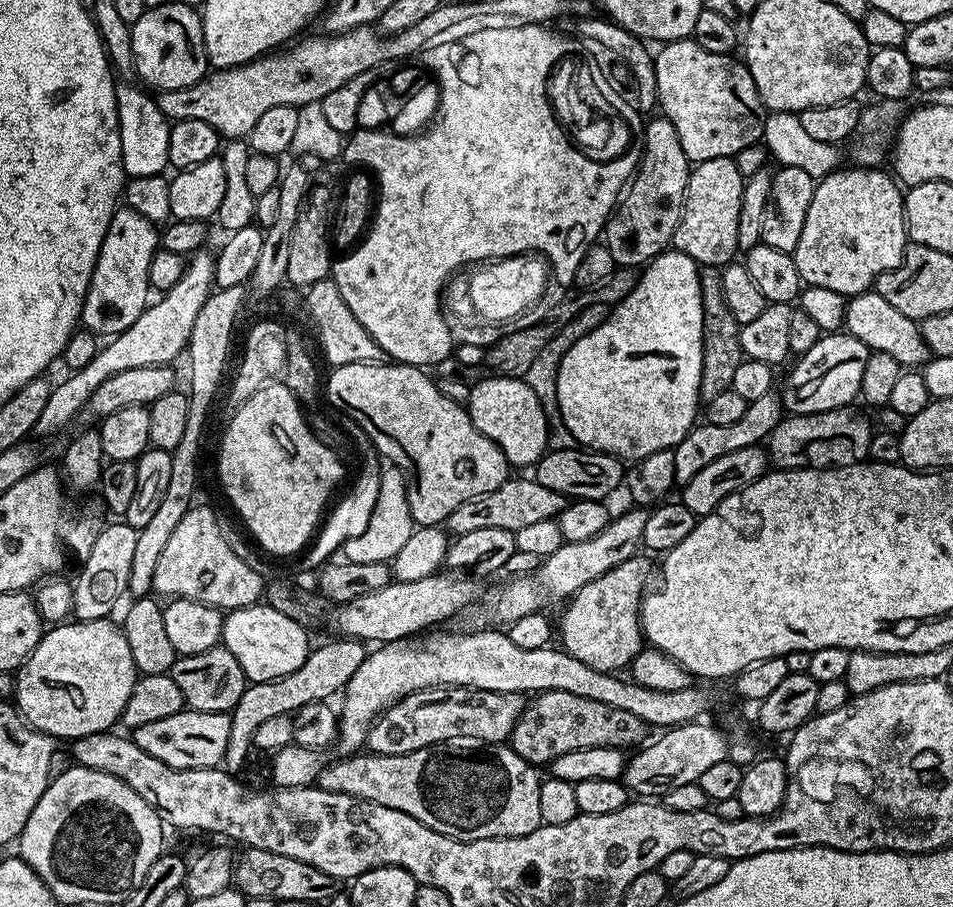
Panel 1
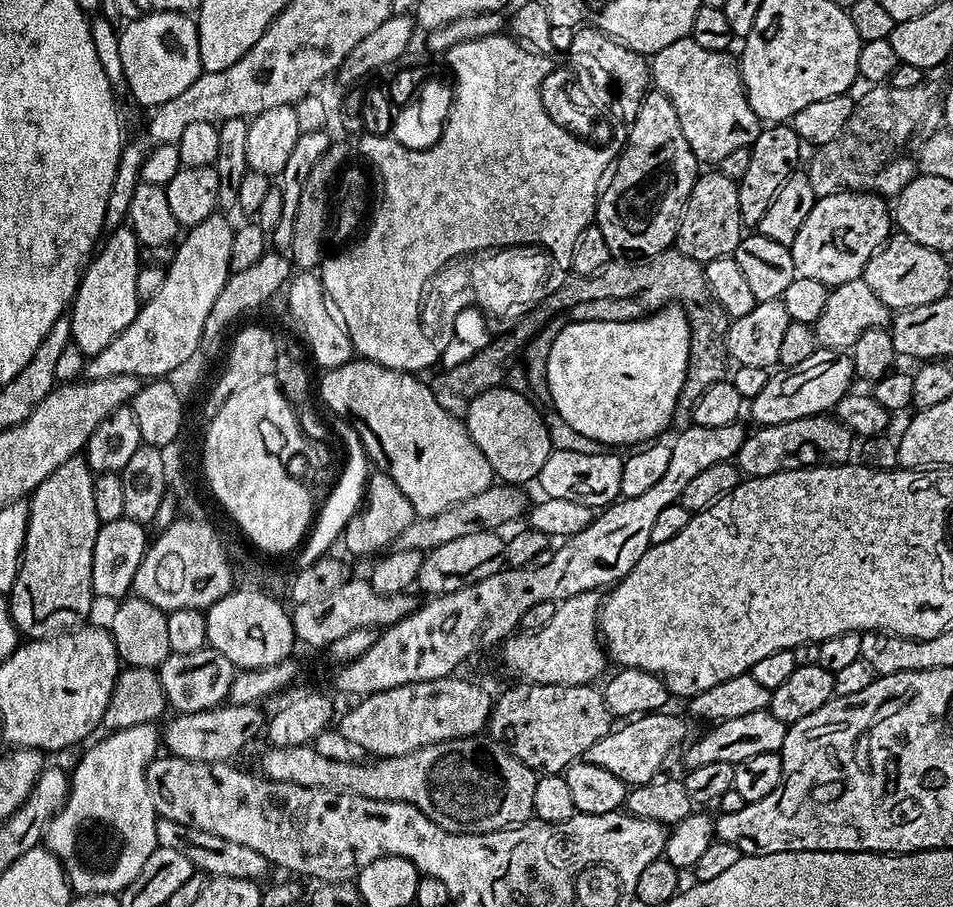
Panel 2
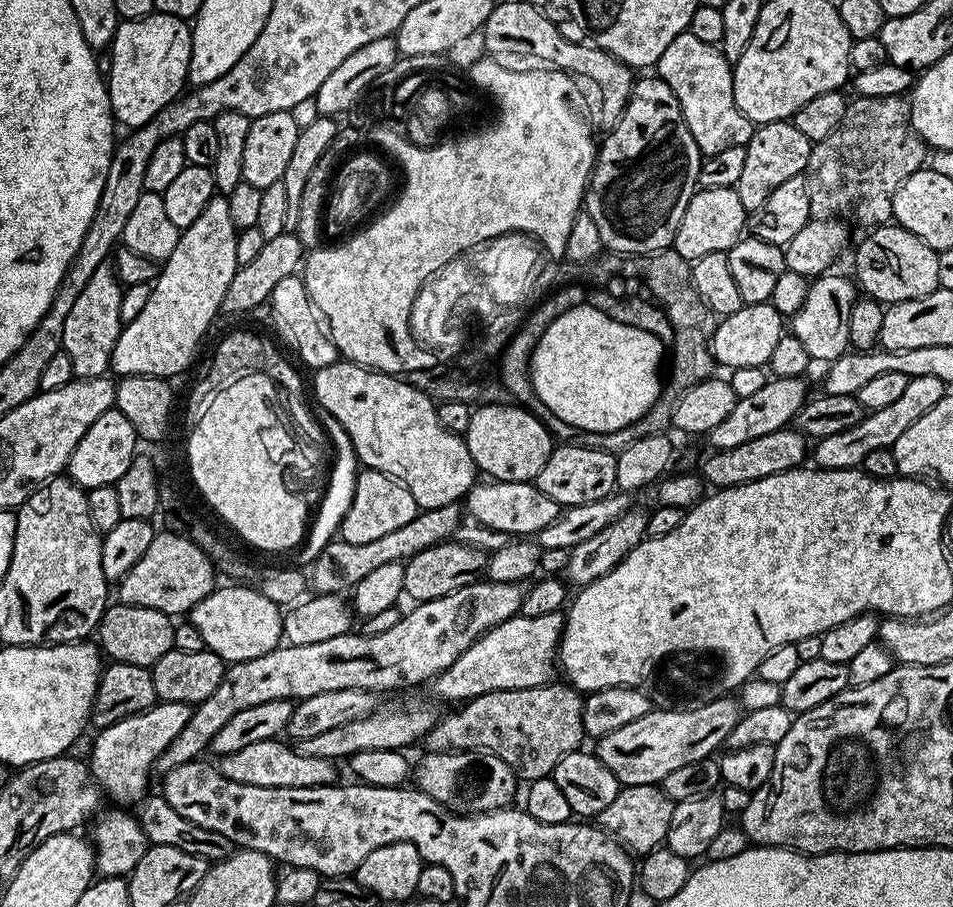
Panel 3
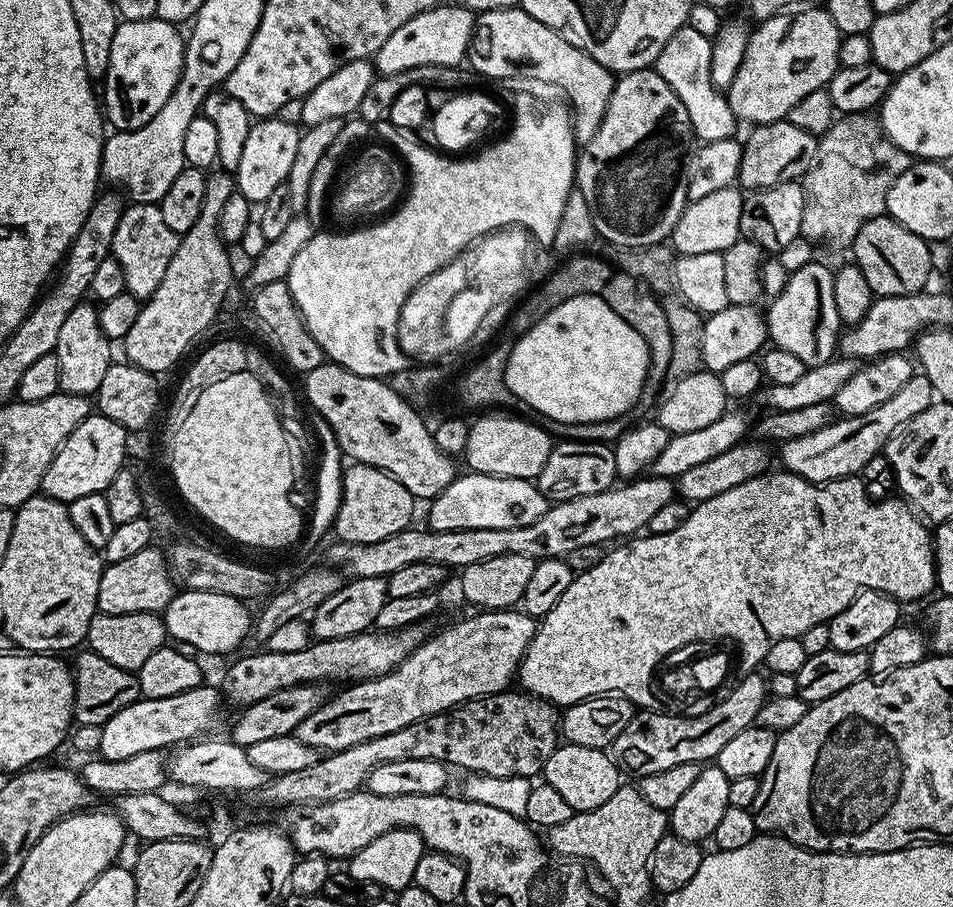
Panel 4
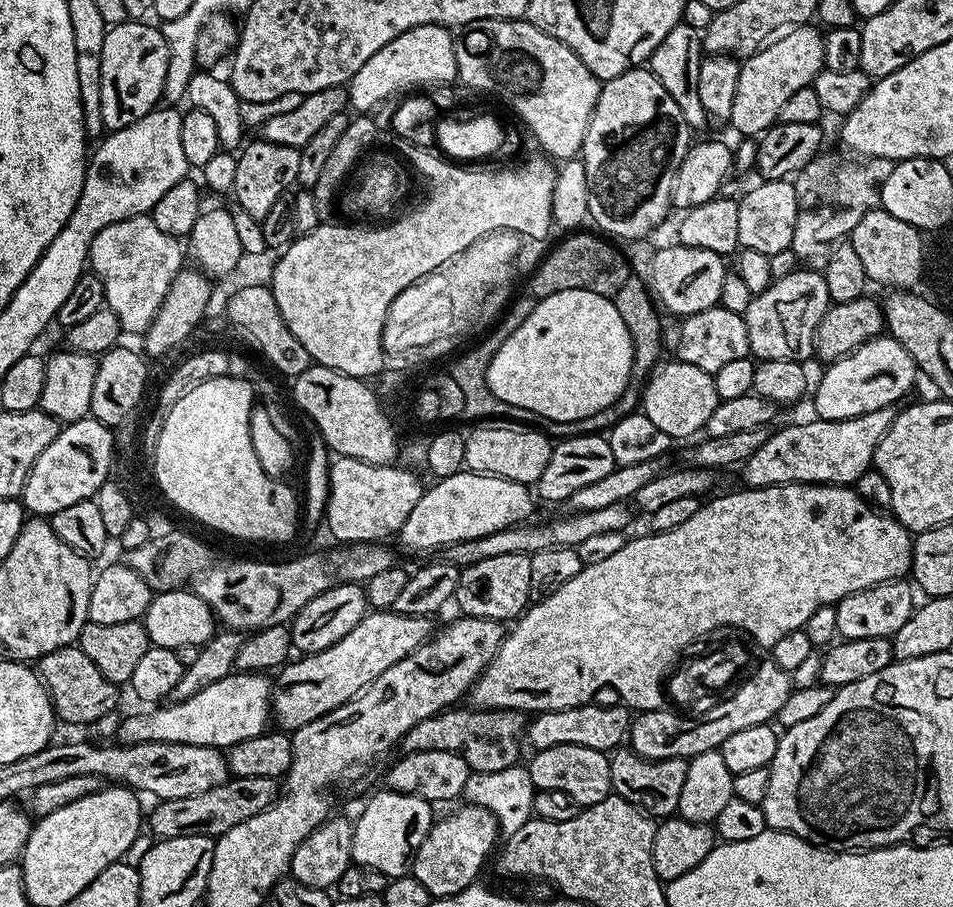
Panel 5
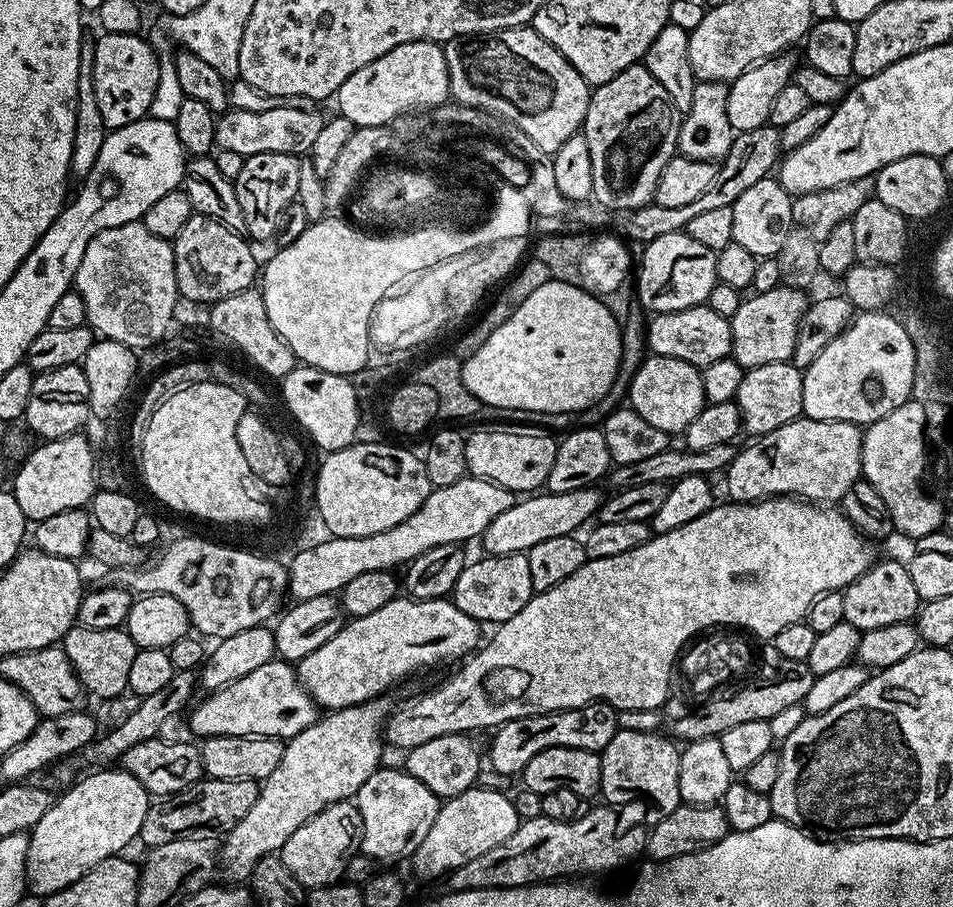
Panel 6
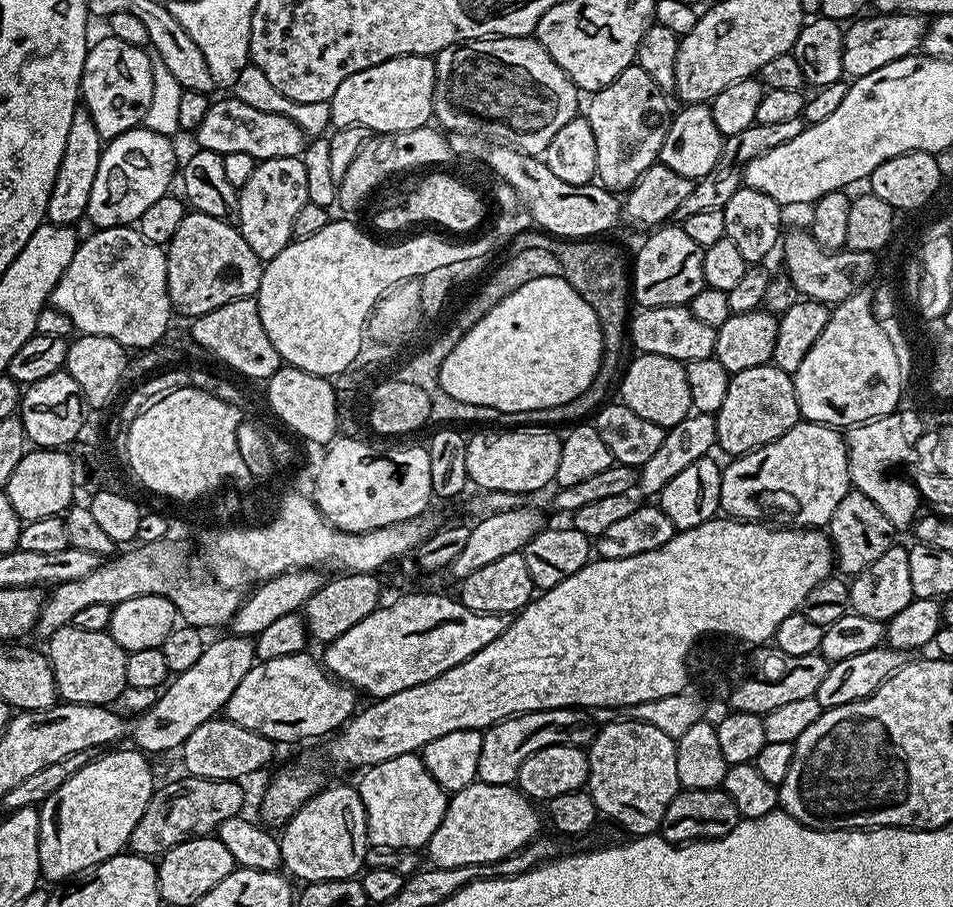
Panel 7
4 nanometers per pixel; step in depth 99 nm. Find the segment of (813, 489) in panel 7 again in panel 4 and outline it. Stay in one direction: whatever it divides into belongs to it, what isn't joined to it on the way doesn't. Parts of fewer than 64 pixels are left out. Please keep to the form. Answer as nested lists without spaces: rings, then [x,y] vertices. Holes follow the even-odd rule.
[[[914,374],[892,397],[886,398],[882,406],[874,406],[874,410],[866,410],[866,414],[838,418],[822,430],[802,434],[800,438],[787,440],[779,445],[780,460],[784,463],[781,464],[783,471],[792,472],[815,484],[841,480],[847,476],[859,477],[866,462],[883,453],[890,437],[899,432],[906,422],[918,418],[918,414],[922,414],[922,410],[929,408],[936,399],[936,391],[934,386],[930,386],[930,378]]]

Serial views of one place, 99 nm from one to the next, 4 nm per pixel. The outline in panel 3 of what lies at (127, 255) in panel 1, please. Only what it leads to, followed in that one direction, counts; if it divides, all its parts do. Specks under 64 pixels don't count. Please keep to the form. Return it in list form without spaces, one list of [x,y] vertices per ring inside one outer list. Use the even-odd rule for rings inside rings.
[[[105,262],[98,266],[98,270],[94,270],[90,282],[86,282],[86,290],[82,290],[78,302],[74,302],[74,307],[70,309],[70,315],[66,317],[66,330],[62,330],[62,350],[70,354],[70,366],[75,379],[103,376],[109,371],[112,351],[122,327],[120,311],[123,293],[120,277],[116,275],[113,265]]]

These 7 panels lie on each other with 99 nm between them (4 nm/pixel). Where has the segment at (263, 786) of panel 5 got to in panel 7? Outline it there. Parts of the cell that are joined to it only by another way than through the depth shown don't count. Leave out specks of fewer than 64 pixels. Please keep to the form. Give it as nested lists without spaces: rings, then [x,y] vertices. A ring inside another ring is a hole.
[[[187,774],[181,775],[181,780],[172,780],[169,784],[164,784],[155,789],[146,806],[142,810],[142,818],[138,818],[138,823],[134,825],[134,830],[130,830],[127,851],[138,856],[149,858],[159,858],[164,853],[169,852],[174,846],[182,842],[194,839],[195,836],[213,835],[226,822],[226,818],[234,818],[241,815],[244,808],[244,787],[239,780],[215,780],[214,778],[198,778]]]

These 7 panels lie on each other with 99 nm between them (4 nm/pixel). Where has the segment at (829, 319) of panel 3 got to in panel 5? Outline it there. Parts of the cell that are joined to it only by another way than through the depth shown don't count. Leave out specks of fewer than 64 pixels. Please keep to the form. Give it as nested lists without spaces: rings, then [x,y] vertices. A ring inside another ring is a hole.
[[[797,270],[786,274],[786,278],[773,280],[766,291],[753,295],[750,306],[742,313],[746,330],[750,334],[749,353],[757,361],[811,361],[816,350],[816,331],[829,307],[823,271]]]

